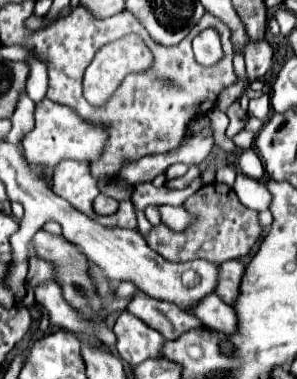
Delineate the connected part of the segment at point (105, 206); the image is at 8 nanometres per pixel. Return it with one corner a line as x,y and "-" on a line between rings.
98,195
98,197
94,199
94,211
96,211
98,215
110,215
110,213
114,213
116,209
118,209
118,201
112,199
112,197

